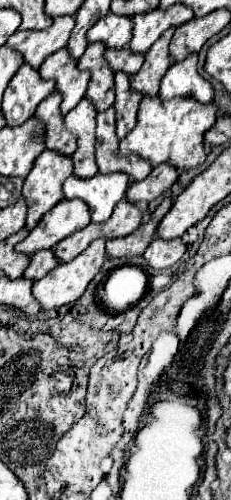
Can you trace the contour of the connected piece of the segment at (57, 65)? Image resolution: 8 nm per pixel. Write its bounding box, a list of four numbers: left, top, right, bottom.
[38,48,90,116]

